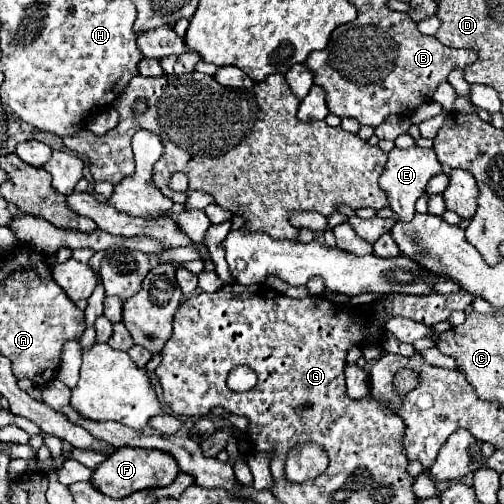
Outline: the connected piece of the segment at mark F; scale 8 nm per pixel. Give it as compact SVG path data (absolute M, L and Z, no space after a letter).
M119 447L115 449L99 467L95 467L91 485L97 487L107 497L127 497L135 491L153 489L153 487L165 487L169 485L179 473L179 467L175 459L169 453L157 451L157 449L131 449L131 447Z

